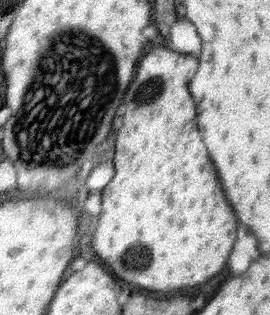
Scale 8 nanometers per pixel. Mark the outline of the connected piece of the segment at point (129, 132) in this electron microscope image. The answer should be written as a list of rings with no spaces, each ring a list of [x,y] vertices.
[[[163,45],[153,47],[141,59],[137,75],[123,99],[127,111],[115,137],[115,175],[101,193],[101,213],[95,217],[87,238],[93,252],[105,261],[105,265],[109,265],[119,279],[125,279],[125,283],[137,285],[140,291],[151,289],[171,293],[181,287],[185,289],[209,281],[209,277],[219,273],[228,263],[227,257],[235,243],[237,215],[225,199],[219,173],[213,167],[201,137],[187,139],[183,135],[185,125],[193,123],[197,117],[197,105],[189,93],[189,81],[197,67],[197,57],[177,53]]]

